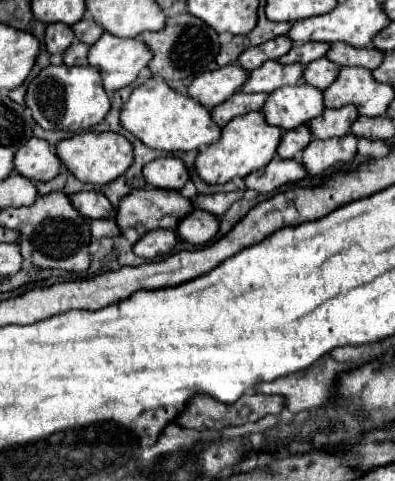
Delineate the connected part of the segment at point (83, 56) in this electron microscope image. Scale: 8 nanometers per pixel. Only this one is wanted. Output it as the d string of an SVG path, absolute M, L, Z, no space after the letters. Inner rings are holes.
M71 43L63 55L63 65L87 65L87 53L89 47L85 47L85 43Z

